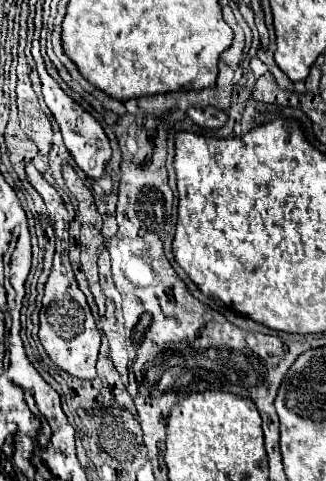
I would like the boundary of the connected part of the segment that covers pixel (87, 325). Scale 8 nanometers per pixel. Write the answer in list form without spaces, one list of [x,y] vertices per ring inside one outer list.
[[[31,163],[25,165],[25,173],[27,173],[29,183],[35,187],[35,191],[43,197],[43,201],[47,205],[47,213],[49,213],[49,219],[53,223],[55,241],[57,241],[55,243],[53,267],[51,267],[51,275],[45,283],[43,307],[41,307],[41,313],[39,313],[39,339],[41,339],[43,349],[51,357],[51,361],[55,365],[59,365],[63,371],[67,371],[69,375],[73,375],[77,379],[93,379],[97,375],[95,373],[95,363],[97,363],[97,353],[99,353],[99,345],[101,345],[101,335],[99,335],[99,329],[95,327],[95,319],[89,311],[85,295],[77,287],[75,275],[71,271],[69,233],[67,233],[69,215],[67,215],[65,203],[63,203],[61,195],[57,193],[57,189],[51,187]]]

